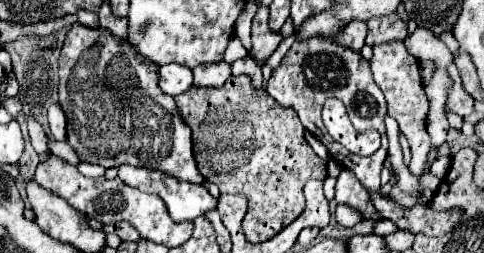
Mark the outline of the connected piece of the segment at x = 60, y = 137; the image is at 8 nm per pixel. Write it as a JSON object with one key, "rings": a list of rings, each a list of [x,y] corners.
{"rings":[[[50,106],[48,108],[48,120],[50,120],[50,132],[54,140],[66,142],[66,116],[60,106]]]}

